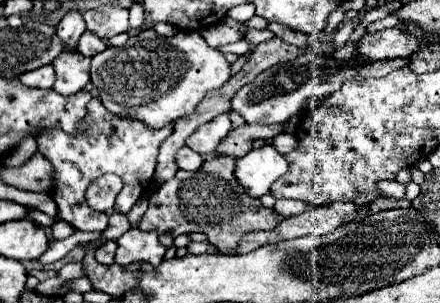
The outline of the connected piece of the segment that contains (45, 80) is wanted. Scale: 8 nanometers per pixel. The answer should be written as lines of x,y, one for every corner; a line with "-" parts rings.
44,65
40,69
28,71
20,77
20,81
28,87
38,87
38,89
50,89
54,83
54,67
52,65

